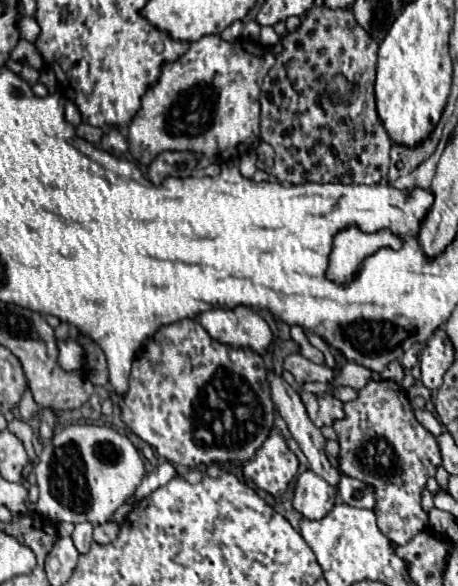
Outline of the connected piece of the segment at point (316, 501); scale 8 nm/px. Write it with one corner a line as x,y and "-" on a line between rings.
306,470
296,480
292,506
304,518
320,520
334,506
334,488
312,470

